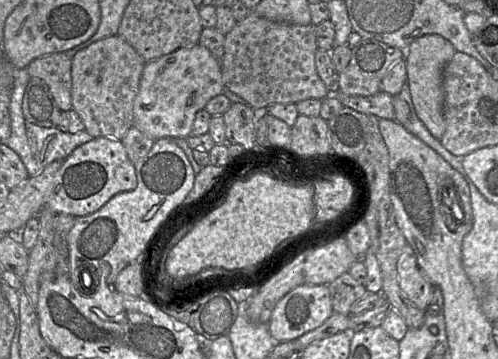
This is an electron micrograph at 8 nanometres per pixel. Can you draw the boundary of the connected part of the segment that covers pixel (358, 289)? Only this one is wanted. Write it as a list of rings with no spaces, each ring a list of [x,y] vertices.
[[[348,272],[343,273],[328,285],[333,311],[350,315],[351,306],[363,298],[368,290]]]

